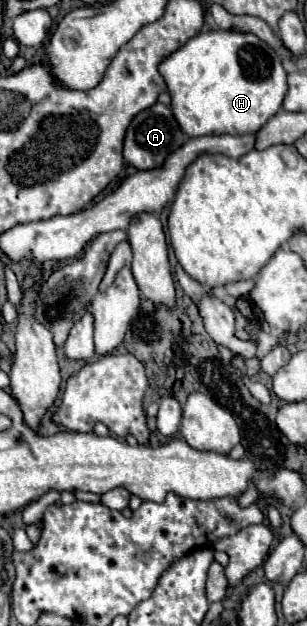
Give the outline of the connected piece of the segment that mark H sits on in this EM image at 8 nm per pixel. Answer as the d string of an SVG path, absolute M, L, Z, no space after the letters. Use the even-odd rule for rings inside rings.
M212 30L198 34L160 64L160 74L164 76L172 96L174 118L178 120L180 128L192 138L204 134L236 136L242 132L256 132L282 108L282 100L288 92L286 72L282 68L278 52L250 32Z

